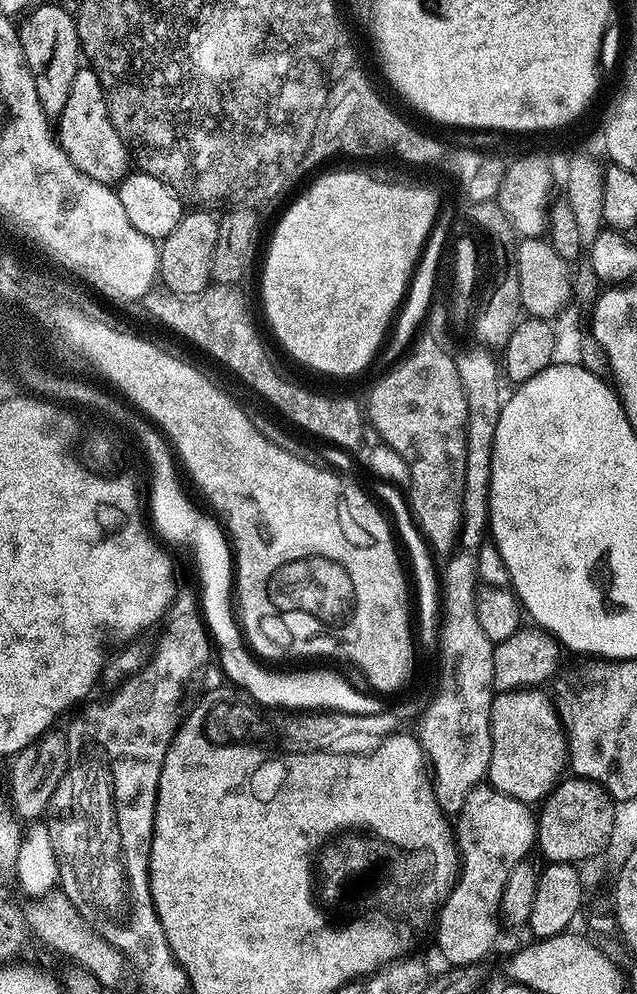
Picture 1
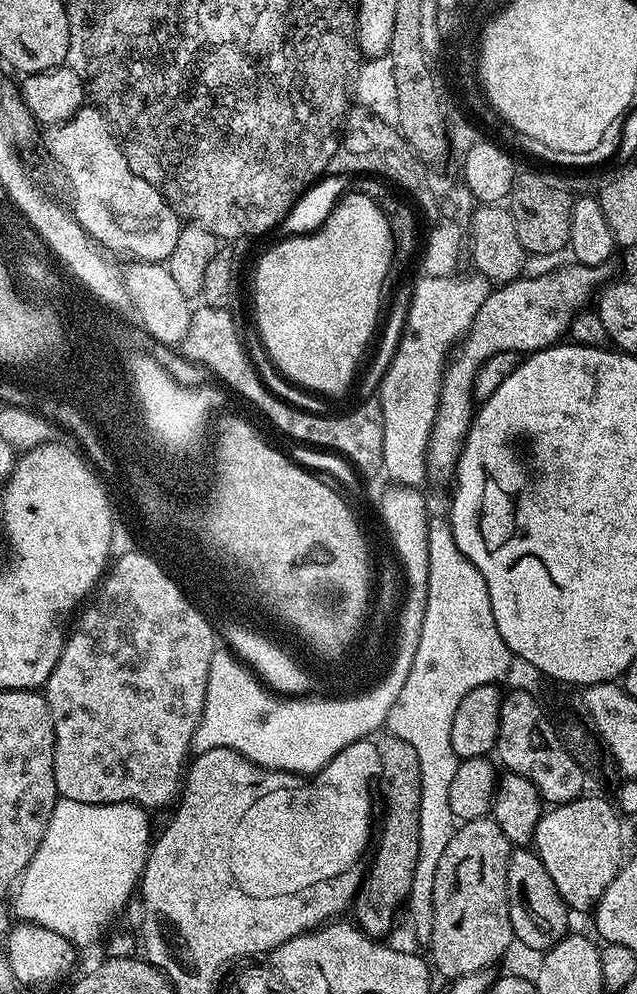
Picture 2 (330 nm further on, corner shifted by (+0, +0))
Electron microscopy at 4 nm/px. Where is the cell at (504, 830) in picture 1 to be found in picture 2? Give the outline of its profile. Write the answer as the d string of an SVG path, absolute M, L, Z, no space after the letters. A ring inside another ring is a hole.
M485 818L482 820L469 820L461 823L457 827L456 833L450 838L450 843L446 846L446 851L442 854L438 866L434 870L434 906L432 907L432 915L430 917L430 933L432 932L432 956L430 955L430 964L433 969L436 968L442 975L447 978L455 978L458 976L469 976L475 972L482 972L493 967L492 963L503 961L504 951L512 945L514 939L512 935L512 927L508 921L508 891L506 890L506 870L508 869L508 853L510 845L506 834L502 834L502 830L496 825L495 820Z

